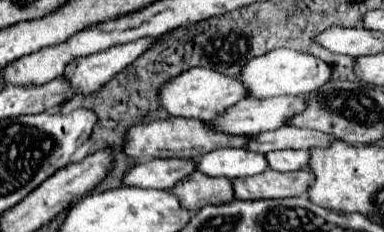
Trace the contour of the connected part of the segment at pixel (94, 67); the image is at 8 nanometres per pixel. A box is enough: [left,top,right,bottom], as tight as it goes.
[65,36,165,94]

